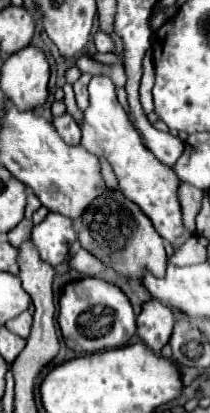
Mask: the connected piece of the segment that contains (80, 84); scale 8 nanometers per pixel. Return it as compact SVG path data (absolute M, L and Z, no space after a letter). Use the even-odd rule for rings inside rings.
M82 74L81 77L73 84L75 99L77 106L82 111L89 106L88 84L92 76L90 74Z

